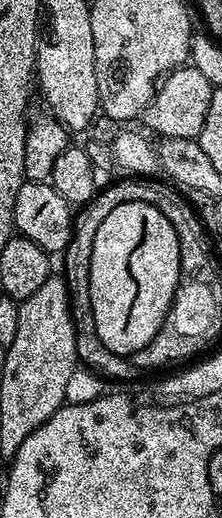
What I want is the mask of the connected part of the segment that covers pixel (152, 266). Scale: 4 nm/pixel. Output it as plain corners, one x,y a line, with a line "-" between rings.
130,201
110,209
102,225
98,225
98,229
92,234
90,289
88,290
96,332
105,349
128,357
133,351
141,351
143,347
148,347
170,309
179,284
178,233
174,231
174,225
170,225
166,213
142,201

